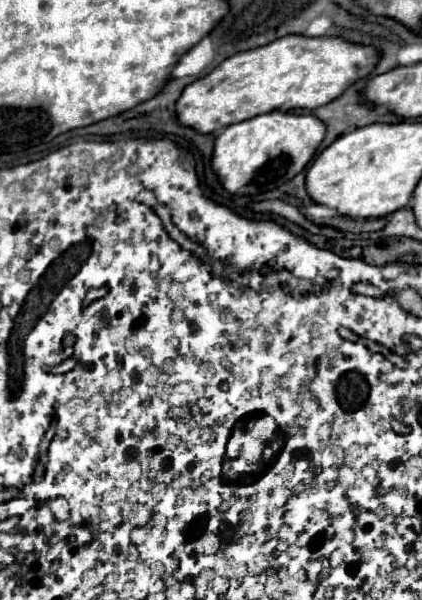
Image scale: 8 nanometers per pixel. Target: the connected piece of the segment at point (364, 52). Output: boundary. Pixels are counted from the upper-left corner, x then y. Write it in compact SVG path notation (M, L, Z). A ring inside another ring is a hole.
M284 36L266 46L234 54L204 78L188 84L174 108L176 122L200 134L216 134L230 124L274 110L314 110L338 98L348 84L368 76L376 62L378 52L372 46L358 46L332 36Z

